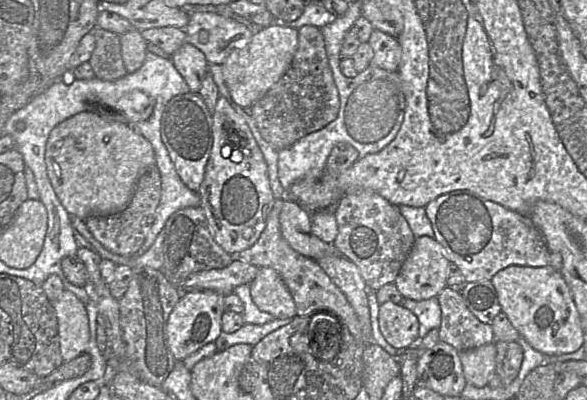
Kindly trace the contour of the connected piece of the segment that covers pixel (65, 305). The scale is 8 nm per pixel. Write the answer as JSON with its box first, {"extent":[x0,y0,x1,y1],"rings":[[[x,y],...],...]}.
{"extent":[51,289,90,362],"rings":[[[66,289],[51,303],[58,319],[62,358],[64,362],[71,361],[86,352],[88,347],[90,334],[85,304]]]}

